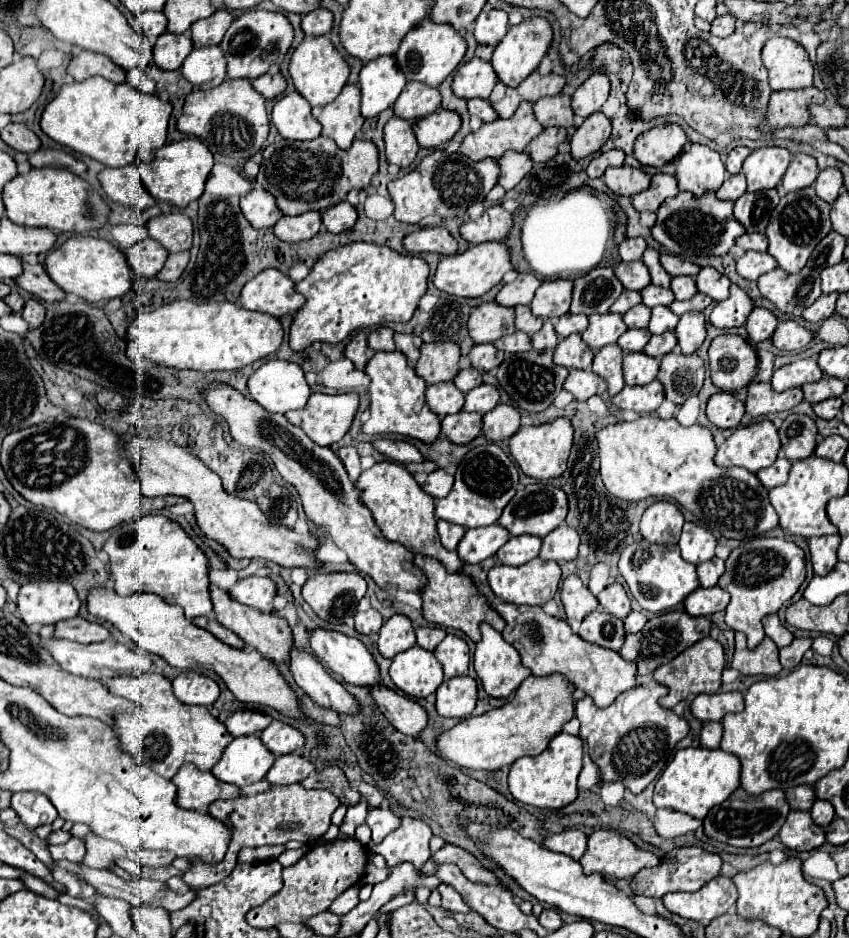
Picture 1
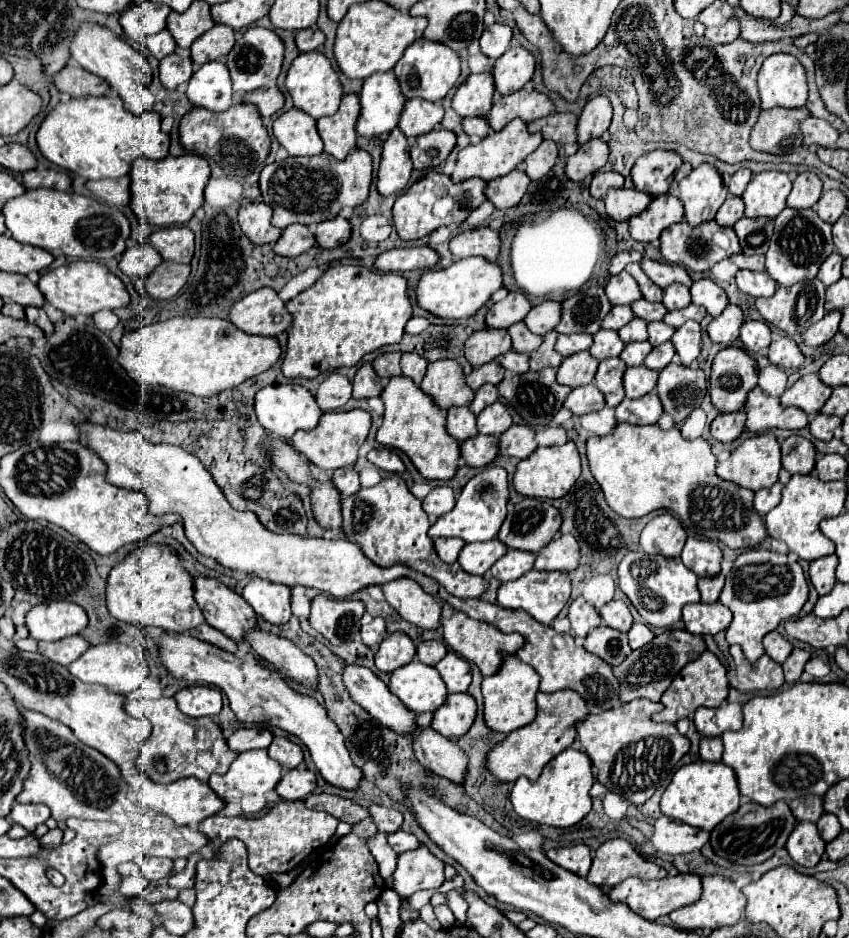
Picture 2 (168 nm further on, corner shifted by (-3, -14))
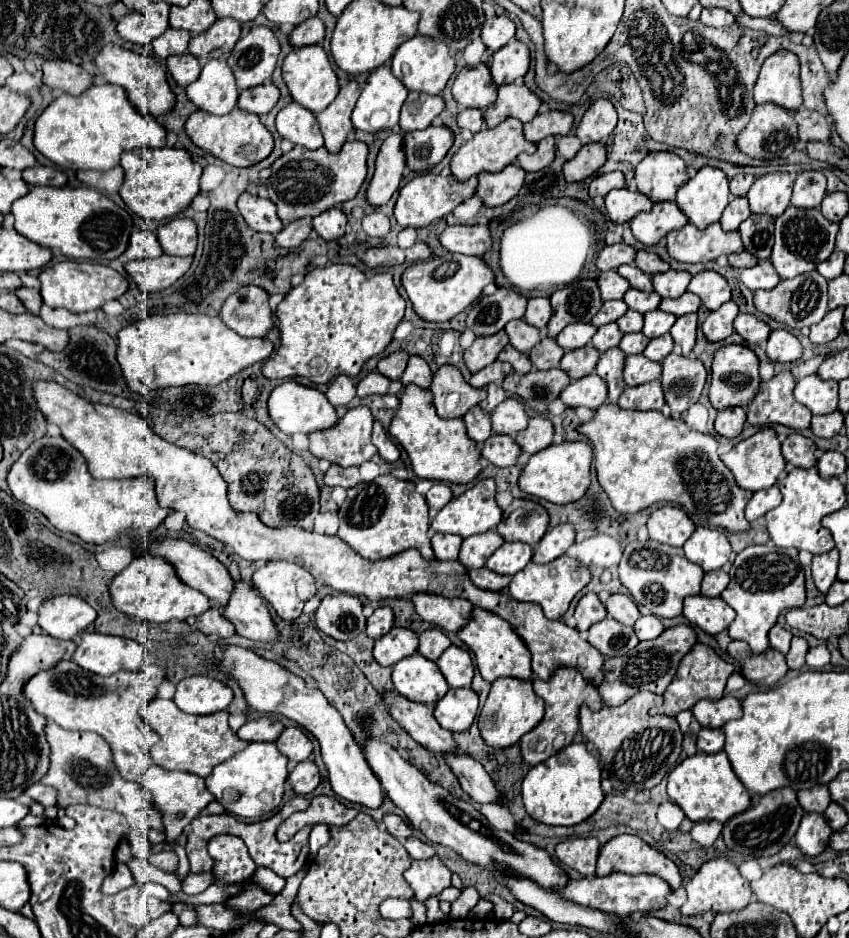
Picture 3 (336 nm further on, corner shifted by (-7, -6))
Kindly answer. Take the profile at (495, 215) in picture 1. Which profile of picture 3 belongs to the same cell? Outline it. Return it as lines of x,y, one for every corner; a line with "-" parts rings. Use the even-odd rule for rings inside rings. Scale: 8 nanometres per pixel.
476,224
476,226
448,226
440,242
450,252
458,254
472,254
472,256
484,256
492,248
490,228

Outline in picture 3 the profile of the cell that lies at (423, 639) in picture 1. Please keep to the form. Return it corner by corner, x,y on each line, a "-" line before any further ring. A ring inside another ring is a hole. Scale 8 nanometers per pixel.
432,628
432,630
426,630
420,634
420,646
418,646
418,652
428,658
428,660
438,660
440,654
450,646
452,642
448,640
448,636
438,630
438,628

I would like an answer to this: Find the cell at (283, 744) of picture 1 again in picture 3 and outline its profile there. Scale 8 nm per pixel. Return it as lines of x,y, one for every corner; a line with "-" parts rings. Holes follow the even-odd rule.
286,728
276,740
276,748
292,762
306,760
312,754
312,742
300,728

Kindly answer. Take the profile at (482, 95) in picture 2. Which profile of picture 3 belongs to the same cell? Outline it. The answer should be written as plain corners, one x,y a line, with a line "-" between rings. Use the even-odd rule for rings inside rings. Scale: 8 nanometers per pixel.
480,62
472,68
464,68
458,74
452,86
452,96
462,108
486,110
496,100
496,90
498,90
498,84
492,82
488,64

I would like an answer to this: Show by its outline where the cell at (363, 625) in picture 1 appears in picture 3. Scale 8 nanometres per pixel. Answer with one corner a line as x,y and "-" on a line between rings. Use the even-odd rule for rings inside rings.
382,606
382,608
376,608
374,614
368,618
366,634
376,640
376,638
382,638
384,634
388,634
392,626
394,626
394,612
388,606

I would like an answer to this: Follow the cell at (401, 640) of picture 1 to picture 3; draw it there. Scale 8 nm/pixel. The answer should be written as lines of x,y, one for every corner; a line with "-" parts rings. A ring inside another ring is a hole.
394,626
386,636
376,640
374,658
382,666
394,666
406,656
412,656
418,650
418,634
408,628

